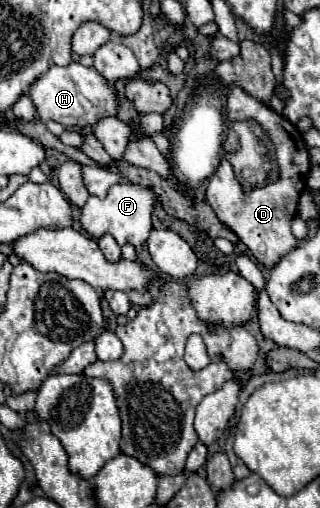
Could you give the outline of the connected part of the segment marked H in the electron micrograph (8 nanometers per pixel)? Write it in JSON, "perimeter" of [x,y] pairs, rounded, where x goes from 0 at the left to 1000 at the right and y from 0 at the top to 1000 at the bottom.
{"perimeter":[[[244,122],[213,130],[163,130],[94,169],[88,185],[113,205],[119,232],[131,240],[169,236],[206,252],[300,248],[306,236],[369,224],[369,185],[356,169],[300,134],[269,134]]]}

